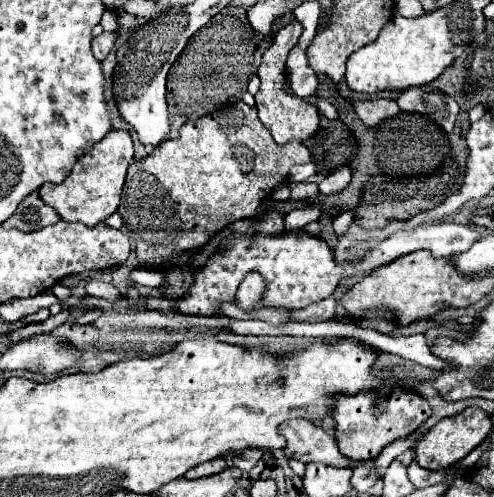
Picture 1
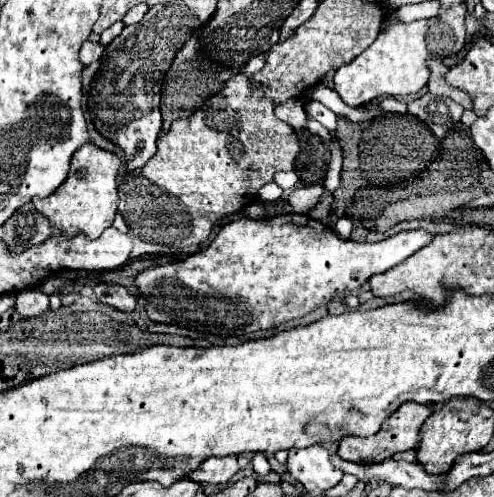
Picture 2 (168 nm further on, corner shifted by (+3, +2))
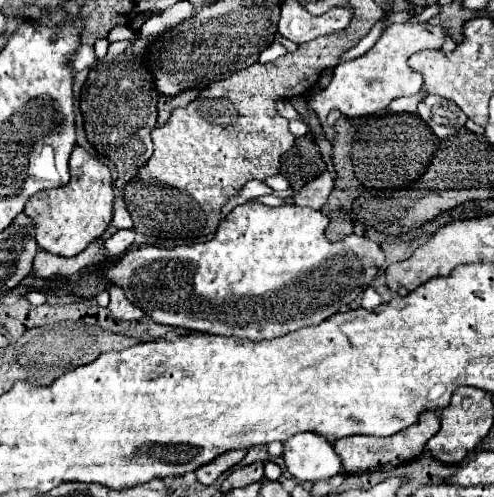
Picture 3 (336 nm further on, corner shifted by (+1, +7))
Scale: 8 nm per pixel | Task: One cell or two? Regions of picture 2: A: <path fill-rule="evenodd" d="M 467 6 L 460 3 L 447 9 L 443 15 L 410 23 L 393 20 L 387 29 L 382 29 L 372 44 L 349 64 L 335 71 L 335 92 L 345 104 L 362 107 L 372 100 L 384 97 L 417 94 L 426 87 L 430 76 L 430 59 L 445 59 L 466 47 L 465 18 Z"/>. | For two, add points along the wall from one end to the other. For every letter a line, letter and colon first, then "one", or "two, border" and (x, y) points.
A: one

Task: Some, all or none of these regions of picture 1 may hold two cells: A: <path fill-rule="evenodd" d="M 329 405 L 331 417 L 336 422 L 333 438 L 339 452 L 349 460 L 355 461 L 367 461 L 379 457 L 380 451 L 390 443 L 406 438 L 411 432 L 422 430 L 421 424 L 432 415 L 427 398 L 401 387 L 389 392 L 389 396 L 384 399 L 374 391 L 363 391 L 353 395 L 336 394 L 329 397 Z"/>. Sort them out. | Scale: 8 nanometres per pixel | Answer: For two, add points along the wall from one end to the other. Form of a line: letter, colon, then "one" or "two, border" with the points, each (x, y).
A: one

